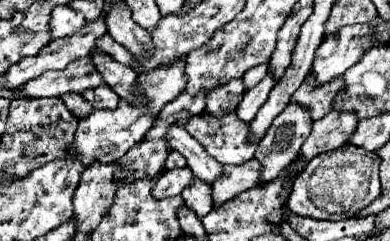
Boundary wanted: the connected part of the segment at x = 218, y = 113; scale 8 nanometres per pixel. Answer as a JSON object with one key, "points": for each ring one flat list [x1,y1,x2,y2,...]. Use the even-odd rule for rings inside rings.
{"points":[[241,79,239,81,229,81,227,85,211,91,207,95,205,113,213,115,213,117,223,117,223,115,235,111,239,101,243,99,243,93,245,93,245,87,243,87]]}

